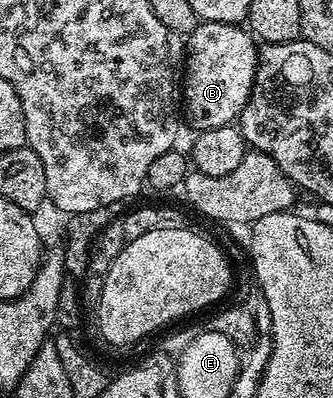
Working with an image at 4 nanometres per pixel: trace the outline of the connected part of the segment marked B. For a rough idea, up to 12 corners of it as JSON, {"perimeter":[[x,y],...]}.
{"perimeter":[[240,25],[187,36],[186,113],[200,132],[233,124],[259,48]]}

